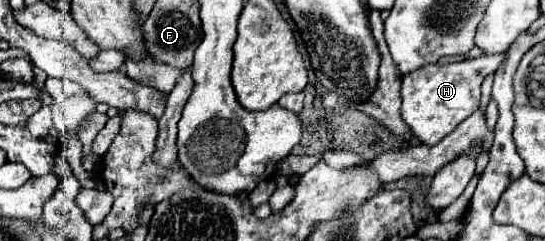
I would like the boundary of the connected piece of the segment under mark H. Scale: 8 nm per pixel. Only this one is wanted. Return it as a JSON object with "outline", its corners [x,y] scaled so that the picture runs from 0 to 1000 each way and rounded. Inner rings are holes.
{"outline":[[[877,232],[870,249],[844,249],[818,274],[789,266],[738,324],[738,498],[749,515],[756,556],[782,606],[804,598],[822,564],[844,506],[877,456],[881,357],[888,324],[910,299],[921,266],[921,232]]]}

